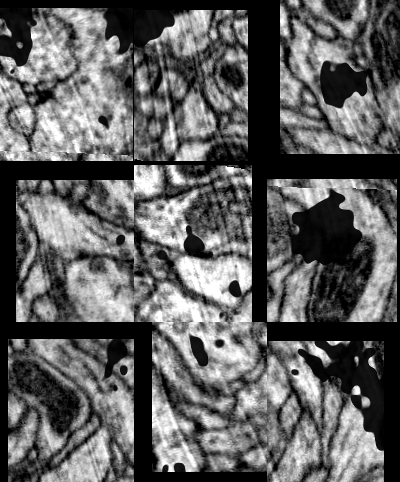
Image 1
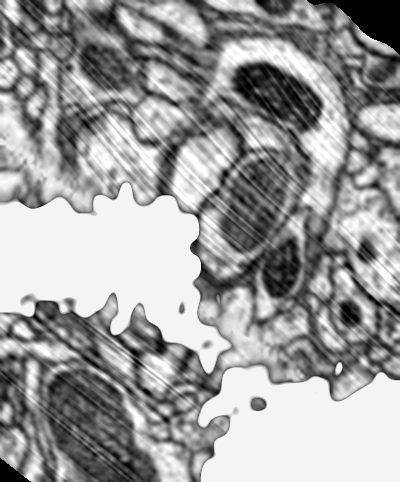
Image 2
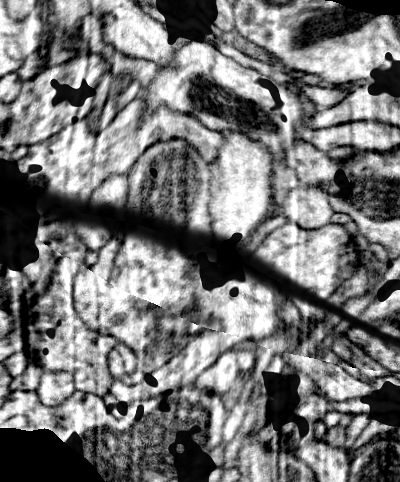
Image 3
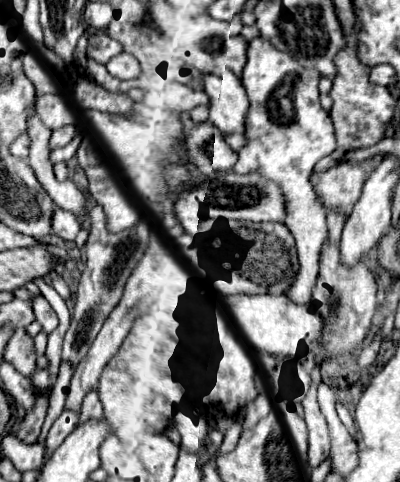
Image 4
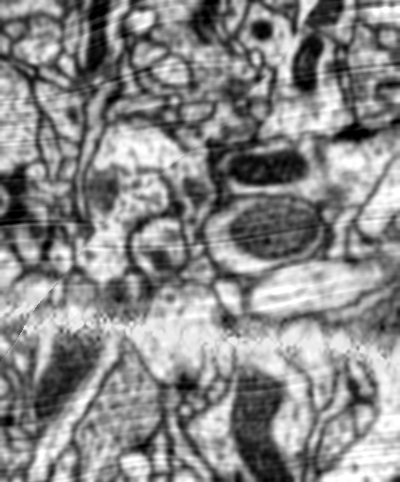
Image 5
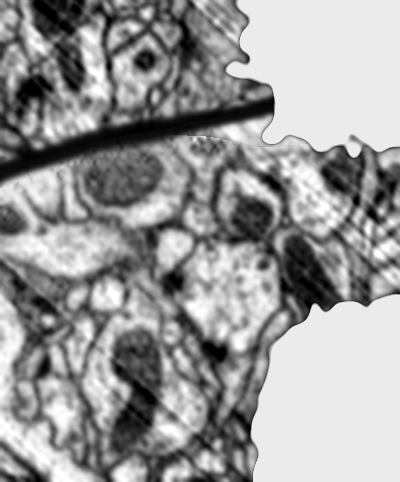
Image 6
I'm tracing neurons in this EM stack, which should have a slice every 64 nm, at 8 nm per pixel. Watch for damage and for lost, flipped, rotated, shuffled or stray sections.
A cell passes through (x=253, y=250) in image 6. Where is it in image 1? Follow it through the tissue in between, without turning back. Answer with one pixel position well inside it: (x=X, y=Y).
(x=208, y=324)

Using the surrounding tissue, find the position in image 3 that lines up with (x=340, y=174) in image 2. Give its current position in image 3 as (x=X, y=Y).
(x=119, y=127)

